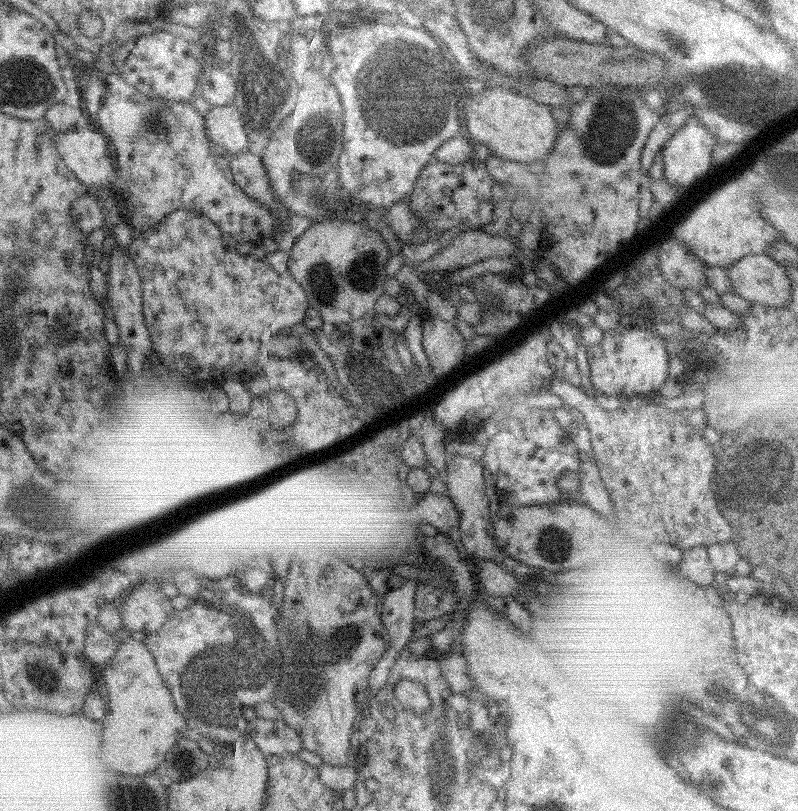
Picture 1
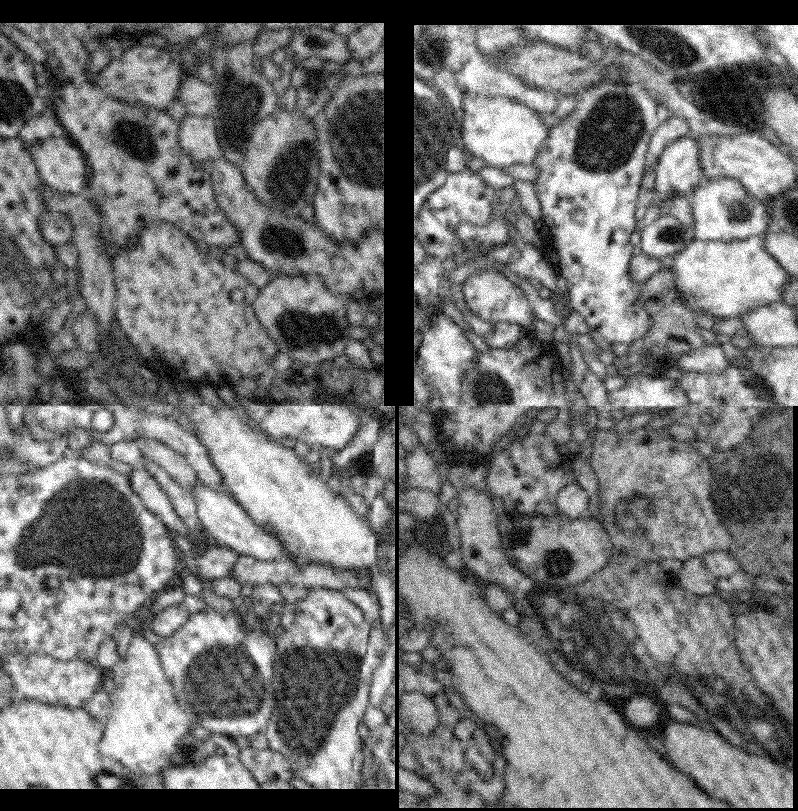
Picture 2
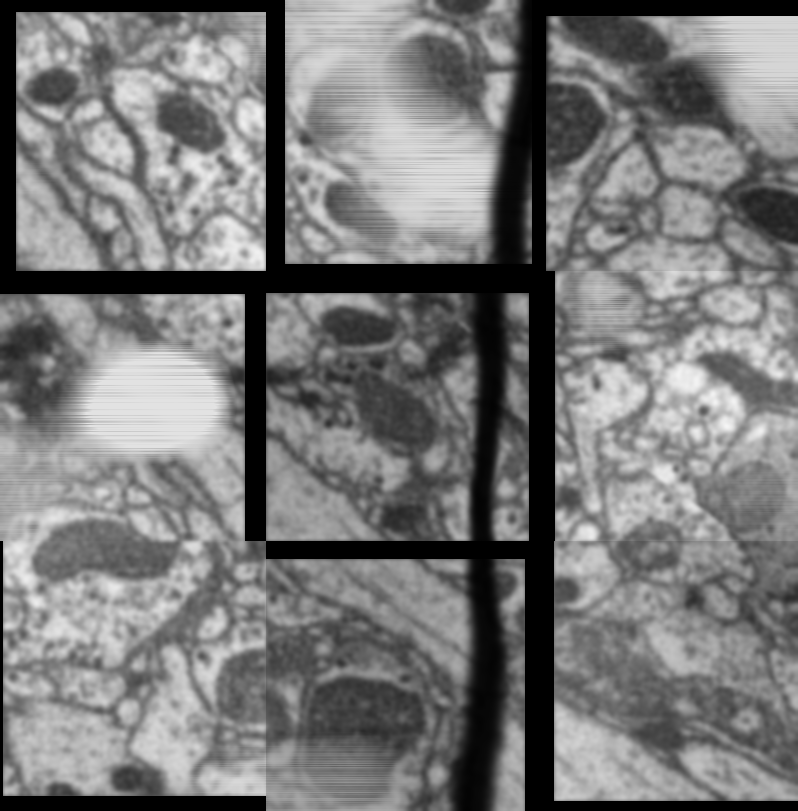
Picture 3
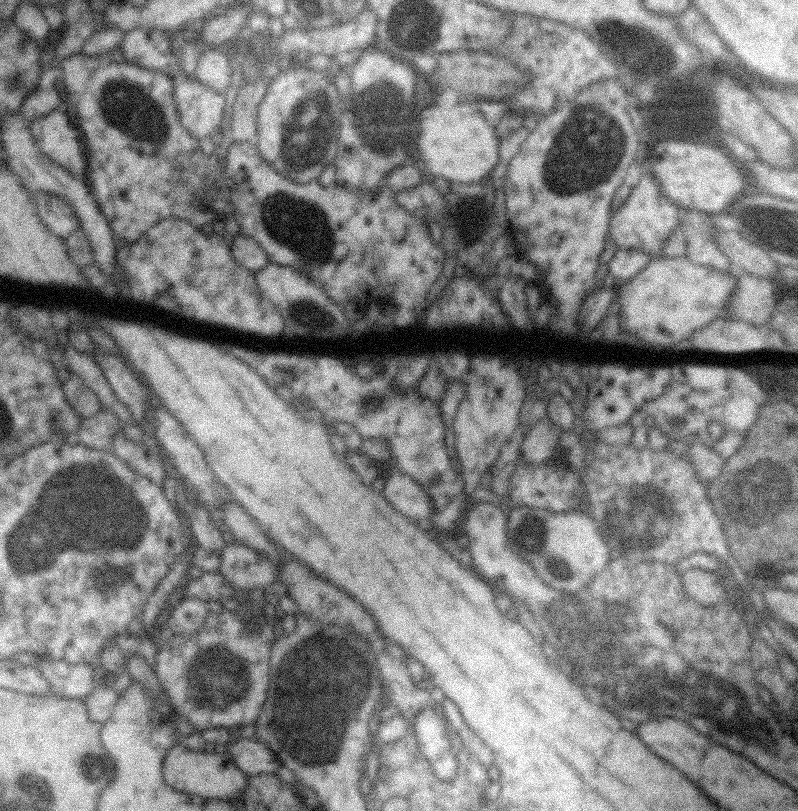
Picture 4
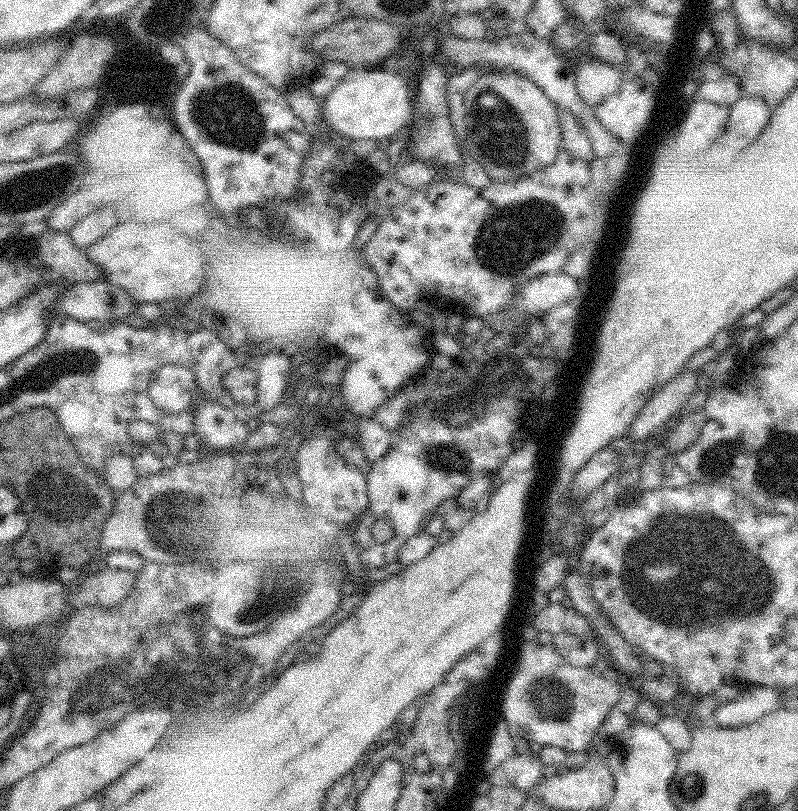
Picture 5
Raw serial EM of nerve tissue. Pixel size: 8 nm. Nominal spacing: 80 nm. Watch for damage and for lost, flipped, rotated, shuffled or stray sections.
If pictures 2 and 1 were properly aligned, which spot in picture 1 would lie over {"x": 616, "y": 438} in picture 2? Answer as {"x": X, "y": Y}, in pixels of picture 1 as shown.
{"x": 610, "y": 420}

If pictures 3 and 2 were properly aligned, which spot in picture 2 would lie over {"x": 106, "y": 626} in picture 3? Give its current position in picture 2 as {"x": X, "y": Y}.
{"x": 74, "y": 623}

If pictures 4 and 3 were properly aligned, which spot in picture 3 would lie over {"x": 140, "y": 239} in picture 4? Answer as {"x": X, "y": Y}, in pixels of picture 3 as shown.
{"x": 188, "y": 236}

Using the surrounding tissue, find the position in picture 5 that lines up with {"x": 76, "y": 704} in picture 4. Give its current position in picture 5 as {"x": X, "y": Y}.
{"x": 699, "y": 730}

